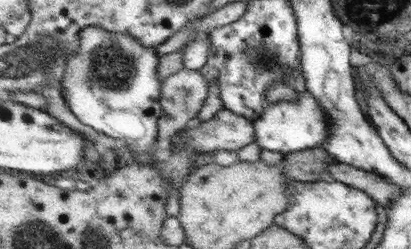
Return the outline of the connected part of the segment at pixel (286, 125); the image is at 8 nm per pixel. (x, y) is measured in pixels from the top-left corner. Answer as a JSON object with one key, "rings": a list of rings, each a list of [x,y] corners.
{"rings":[[[308,89],[297,93],[297,99],[293,101],[274,102],[266,113],[254,122],[254,125],[257,131],[255,144],[261,150],[278,152],[283,155],[323,147],[331,135],[327,113],[317,97]]]}

